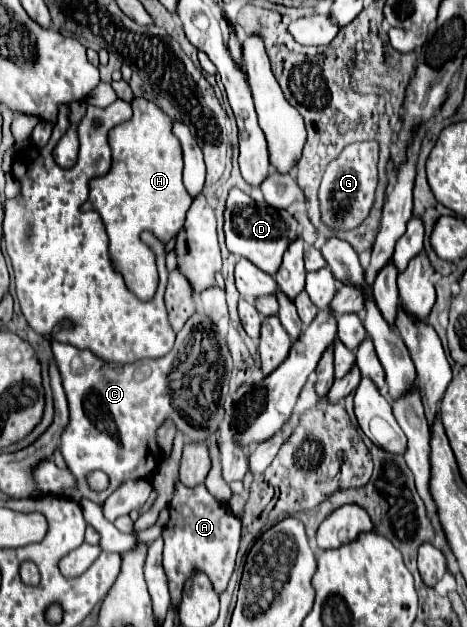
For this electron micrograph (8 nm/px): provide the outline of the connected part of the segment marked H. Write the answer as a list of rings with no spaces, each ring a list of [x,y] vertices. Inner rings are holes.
[[[134,97],[130,105],[132,117],[126,123],[116,125],[108,137],[112,149],[110,171],[102,177],[90,179],[89,197],[82,205],[82,211],[92,209],[100,213],[110,237],[110,261],[118,261],[118,273],[122,277],[124,273],[130,273],[130,277],[136,277],[134,283],[152,283],[140,277],[142,273],[152,279],[152,269],[154,285],[144,289],[144,295],[146,291],[152,295],[158,283],[154,253],[140,241],[140,233],[146,229],[146,221],[150,221],[150,233],[154,233],[162,243],[168,243],[184,225],[192,197],[182,183],[182,149],[178,139],[172,135],[170,117],[154,101],[142,97]],[[134,263],[146,267],[130,267]],[[140,269],[146,269],[148,273]]]

